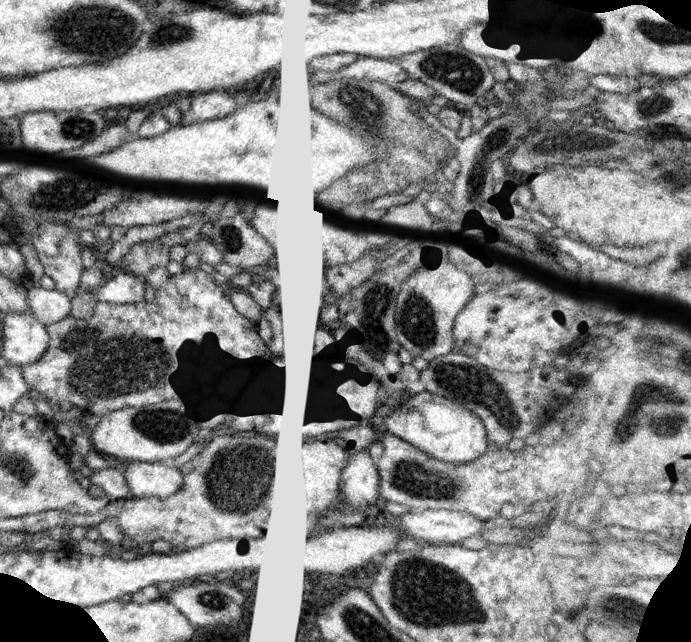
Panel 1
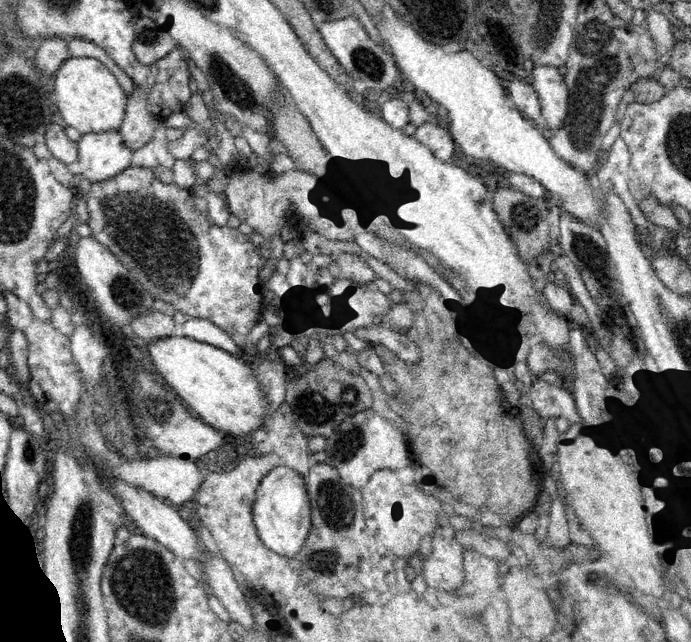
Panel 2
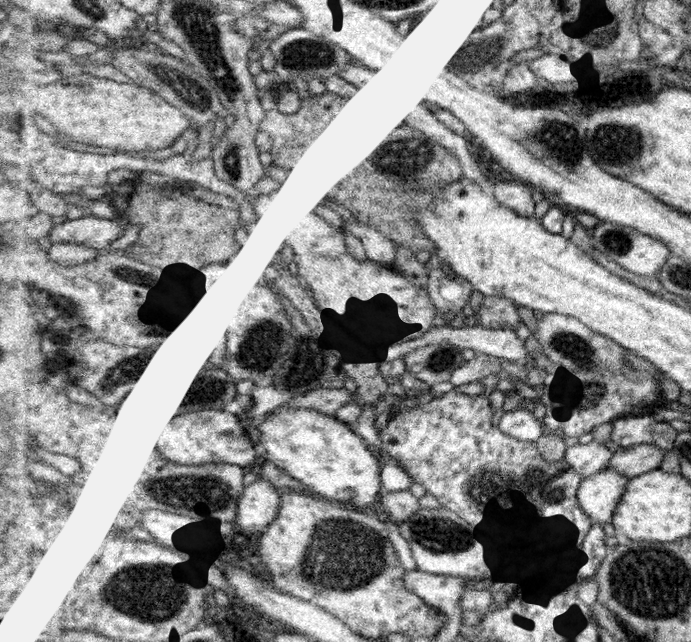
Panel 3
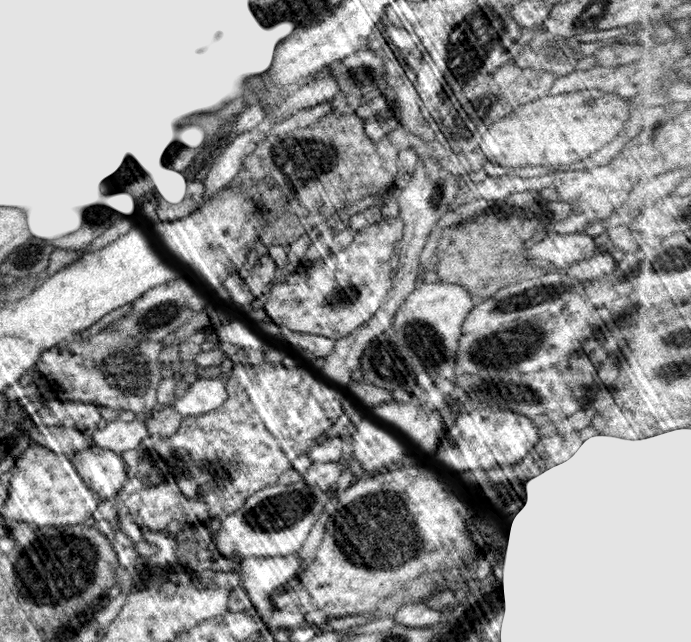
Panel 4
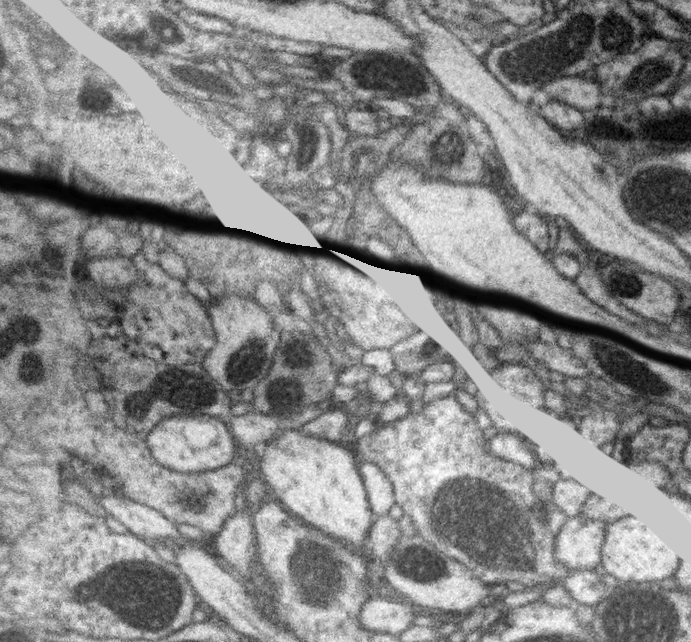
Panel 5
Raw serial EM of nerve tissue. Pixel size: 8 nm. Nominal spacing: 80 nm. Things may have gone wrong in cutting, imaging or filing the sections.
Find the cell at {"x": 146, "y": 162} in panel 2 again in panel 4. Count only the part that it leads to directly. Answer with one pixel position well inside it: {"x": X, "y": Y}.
{"x": 118, "y": 437}

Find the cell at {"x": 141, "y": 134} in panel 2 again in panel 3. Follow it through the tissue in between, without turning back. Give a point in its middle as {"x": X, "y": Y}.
{"x": 633, "y": 461}

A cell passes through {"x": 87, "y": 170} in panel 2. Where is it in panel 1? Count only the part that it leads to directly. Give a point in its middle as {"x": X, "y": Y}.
{"x": 23, "y": 337}

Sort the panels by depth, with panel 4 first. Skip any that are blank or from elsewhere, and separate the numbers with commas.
4, 3, 1, 5, 2

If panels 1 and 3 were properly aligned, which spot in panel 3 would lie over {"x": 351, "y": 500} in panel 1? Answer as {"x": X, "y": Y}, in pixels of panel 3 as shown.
{"x": 254, "y": 536}

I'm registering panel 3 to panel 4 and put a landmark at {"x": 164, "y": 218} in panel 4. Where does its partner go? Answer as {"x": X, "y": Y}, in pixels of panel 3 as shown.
{"x": 528, "y": 215}

